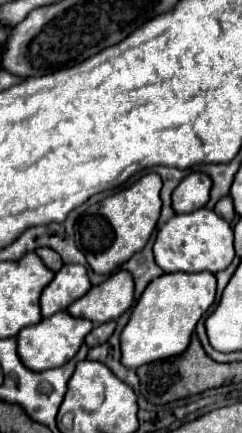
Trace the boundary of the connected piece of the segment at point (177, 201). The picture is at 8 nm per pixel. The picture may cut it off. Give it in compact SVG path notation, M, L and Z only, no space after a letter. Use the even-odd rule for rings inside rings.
M194 171L182 179L182 183L172 193L172 207L176 213L192 213L200 209L210 199L212 179L202 171Z

